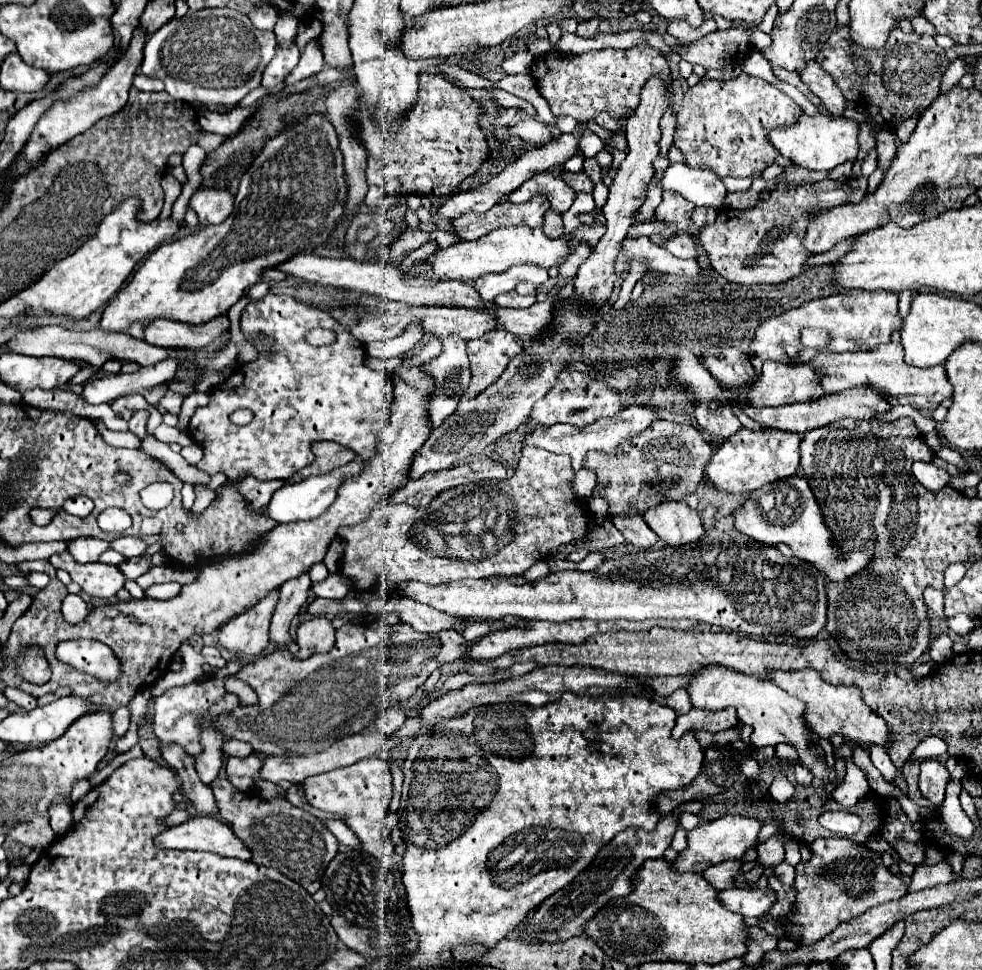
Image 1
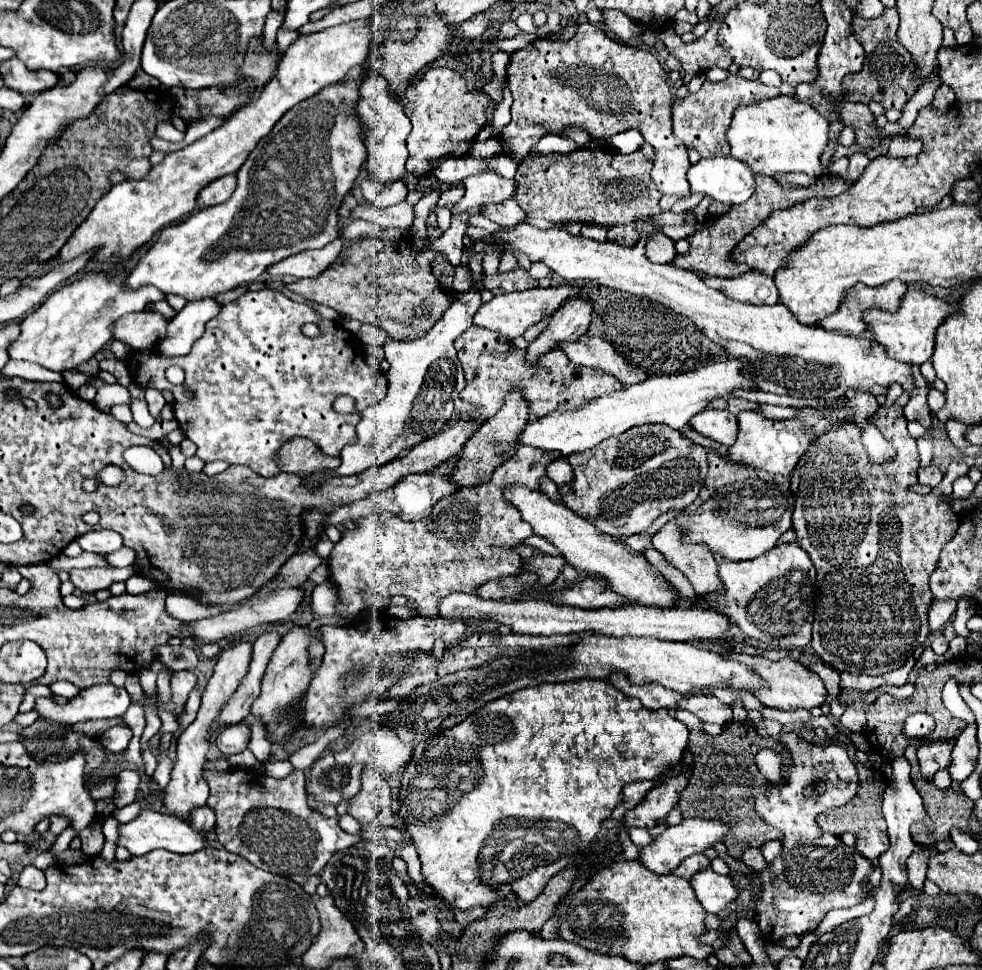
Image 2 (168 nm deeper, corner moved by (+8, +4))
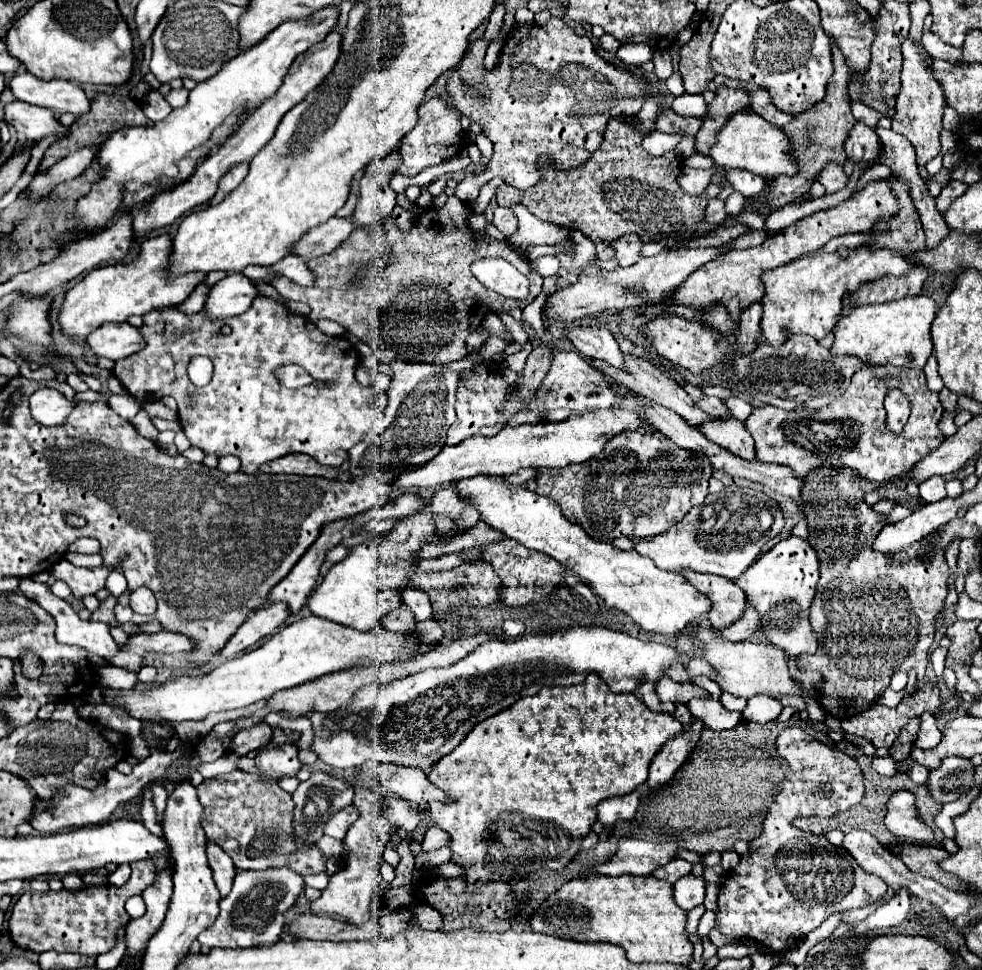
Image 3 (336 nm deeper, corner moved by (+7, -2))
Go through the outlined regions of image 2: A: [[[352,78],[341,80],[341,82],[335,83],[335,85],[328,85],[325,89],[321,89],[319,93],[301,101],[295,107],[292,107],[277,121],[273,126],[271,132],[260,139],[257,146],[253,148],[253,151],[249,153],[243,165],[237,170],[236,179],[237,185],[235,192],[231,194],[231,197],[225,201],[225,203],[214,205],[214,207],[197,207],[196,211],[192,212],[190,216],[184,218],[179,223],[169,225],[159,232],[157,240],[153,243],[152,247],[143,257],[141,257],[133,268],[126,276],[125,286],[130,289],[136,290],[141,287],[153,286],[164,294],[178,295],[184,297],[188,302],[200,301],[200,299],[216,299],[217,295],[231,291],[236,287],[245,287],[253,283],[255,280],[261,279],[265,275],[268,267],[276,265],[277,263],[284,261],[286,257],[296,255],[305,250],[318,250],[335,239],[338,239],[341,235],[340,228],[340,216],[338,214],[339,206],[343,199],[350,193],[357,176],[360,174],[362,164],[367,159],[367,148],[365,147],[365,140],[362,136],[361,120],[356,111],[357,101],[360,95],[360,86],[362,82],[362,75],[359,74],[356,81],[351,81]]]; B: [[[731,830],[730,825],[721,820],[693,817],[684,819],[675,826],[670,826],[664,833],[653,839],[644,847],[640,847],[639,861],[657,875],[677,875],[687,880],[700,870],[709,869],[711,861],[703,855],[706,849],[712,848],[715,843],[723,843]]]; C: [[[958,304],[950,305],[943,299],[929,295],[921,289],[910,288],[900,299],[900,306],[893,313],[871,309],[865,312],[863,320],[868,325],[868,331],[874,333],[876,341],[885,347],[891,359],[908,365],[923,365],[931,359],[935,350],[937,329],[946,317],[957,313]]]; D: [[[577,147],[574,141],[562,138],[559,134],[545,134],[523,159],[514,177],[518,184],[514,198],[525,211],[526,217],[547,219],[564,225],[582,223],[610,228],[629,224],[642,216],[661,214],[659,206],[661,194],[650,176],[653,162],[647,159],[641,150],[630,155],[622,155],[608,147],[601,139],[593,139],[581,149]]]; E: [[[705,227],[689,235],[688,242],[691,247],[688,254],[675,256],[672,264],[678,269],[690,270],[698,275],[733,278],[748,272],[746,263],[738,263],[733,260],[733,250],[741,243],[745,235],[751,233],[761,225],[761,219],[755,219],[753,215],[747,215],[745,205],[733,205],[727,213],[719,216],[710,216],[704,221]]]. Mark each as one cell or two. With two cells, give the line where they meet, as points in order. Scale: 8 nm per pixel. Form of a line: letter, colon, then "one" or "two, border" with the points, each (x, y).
A: one
B: two, border (702, 854), (696, 853), (687, 856), (672, 873)
C: one
D: two, border (577, 149), (564, 153), (553, 152), (528, 155)
E: one

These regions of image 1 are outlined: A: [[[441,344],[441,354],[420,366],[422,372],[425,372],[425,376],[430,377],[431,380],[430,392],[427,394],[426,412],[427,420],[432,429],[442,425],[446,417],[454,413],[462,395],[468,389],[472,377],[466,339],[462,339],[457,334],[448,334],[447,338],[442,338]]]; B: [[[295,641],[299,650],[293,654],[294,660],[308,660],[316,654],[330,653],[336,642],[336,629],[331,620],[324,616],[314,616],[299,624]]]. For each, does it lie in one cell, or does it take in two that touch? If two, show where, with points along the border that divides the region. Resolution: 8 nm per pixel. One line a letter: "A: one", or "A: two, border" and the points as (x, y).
A: one
B: one

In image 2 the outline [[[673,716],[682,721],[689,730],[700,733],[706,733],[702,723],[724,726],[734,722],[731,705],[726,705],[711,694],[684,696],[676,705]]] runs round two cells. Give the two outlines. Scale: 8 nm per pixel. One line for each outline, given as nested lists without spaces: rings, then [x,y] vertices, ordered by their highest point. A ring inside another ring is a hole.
[[[711,694],[684,696],[675,709],[693,713],[702,723],[724,726],[734,722],[731,705],[726,705]]]
[[[675,709],[675,711],[673,711],[673,716],[679,719],[679,721],[682,721],[689,730],[706,733],[706,731],[703,731],[702,722],[696,715],[693,715],[693,713]]]

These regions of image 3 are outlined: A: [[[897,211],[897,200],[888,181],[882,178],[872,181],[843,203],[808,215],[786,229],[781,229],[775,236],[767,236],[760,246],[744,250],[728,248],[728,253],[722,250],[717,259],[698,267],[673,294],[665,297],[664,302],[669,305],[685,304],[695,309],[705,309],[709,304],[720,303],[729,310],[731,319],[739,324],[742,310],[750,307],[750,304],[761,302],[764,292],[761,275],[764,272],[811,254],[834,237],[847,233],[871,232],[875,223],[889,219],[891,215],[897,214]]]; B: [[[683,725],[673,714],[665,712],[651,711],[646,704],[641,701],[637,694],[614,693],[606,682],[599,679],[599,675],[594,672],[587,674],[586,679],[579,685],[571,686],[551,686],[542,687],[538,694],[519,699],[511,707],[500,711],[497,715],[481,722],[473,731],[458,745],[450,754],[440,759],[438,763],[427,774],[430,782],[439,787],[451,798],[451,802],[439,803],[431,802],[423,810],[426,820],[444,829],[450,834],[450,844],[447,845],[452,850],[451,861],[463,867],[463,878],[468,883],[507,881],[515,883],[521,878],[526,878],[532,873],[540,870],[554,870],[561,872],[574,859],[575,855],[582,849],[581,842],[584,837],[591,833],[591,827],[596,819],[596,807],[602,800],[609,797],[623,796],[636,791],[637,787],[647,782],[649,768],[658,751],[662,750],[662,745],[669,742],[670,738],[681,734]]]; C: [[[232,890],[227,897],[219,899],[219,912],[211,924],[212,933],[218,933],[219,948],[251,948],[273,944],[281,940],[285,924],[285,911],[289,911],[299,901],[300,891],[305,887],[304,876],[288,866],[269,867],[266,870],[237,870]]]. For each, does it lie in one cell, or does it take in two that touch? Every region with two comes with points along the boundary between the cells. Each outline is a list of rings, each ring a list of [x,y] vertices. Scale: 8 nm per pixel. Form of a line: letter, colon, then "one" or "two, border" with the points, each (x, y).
A: one
B: one
C: one

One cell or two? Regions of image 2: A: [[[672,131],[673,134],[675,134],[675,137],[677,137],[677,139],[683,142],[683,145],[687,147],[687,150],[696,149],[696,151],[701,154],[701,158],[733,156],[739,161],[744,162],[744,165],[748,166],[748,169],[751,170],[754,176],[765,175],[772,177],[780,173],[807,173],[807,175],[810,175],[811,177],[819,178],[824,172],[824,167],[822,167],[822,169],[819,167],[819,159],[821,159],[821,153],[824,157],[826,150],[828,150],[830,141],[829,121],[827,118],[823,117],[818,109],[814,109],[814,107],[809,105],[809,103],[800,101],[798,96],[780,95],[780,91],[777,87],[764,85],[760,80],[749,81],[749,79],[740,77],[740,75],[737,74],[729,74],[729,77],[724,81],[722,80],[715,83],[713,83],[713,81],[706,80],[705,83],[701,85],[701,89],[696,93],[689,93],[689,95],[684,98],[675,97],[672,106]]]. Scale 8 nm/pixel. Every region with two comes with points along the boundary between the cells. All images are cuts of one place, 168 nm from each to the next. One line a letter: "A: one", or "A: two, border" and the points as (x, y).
A: two, border (779, 93), (773, 98), (741, 105), (733, 112), (726, 133), (731, 155)

